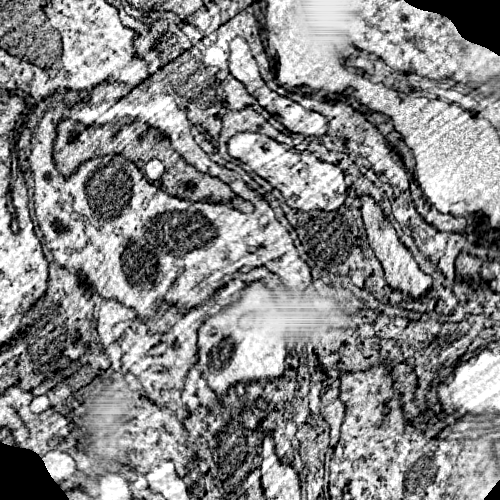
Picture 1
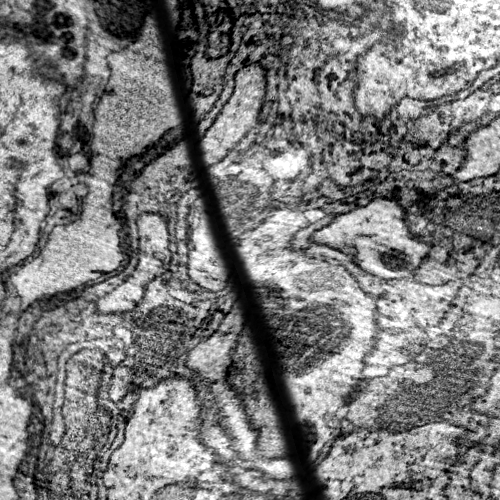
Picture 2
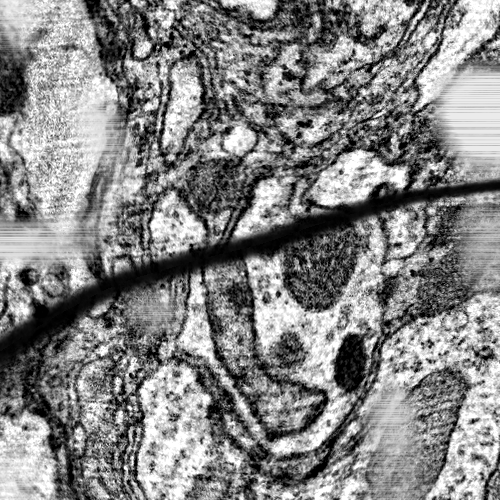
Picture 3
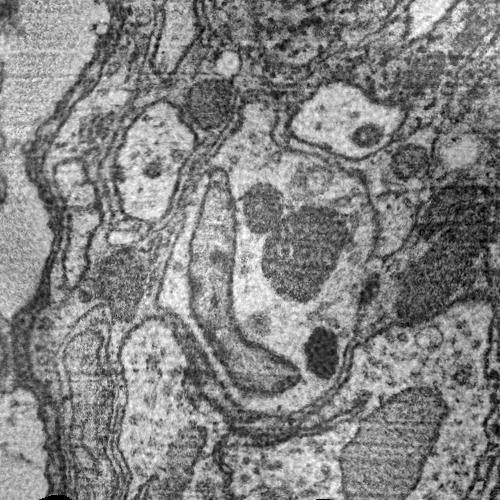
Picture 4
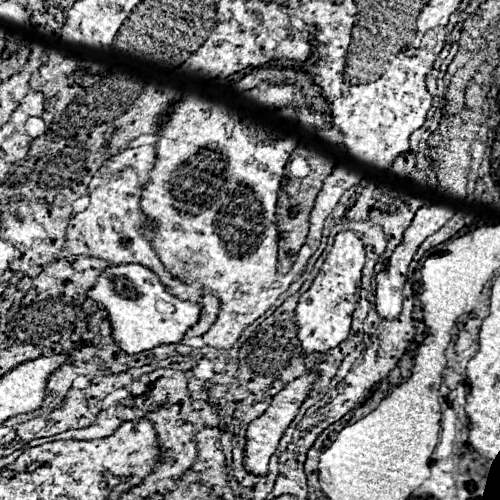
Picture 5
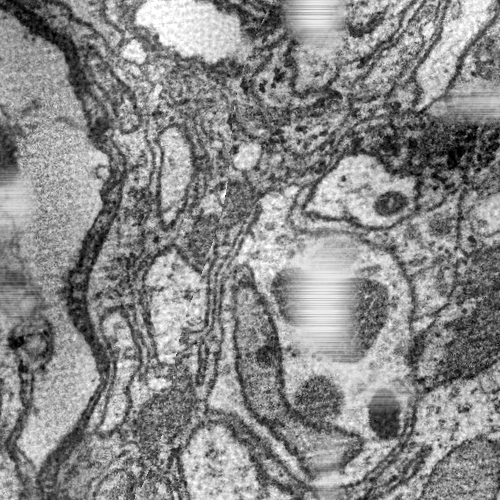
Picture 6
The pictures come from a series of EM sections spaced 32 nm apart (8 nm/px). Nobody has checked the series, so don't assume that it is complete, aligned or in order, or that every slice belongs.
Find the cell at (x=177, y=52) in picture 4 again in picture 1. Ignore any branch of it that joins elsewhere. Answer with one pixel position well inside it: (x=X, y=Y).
(x=399, y=268)

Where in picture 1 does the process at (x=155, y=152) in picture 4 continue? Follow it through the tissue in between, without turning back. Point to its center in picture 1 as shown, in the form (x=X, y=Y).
(x=310, y=182)

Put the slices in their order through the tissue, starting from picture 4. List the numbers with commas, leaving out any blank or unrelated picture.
4, 3, 6, 2, 5, 1

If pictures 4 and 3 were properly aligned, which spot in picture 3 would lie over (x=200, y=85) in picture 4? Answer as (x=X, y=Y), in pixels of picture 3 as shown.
(x=208, y=163)

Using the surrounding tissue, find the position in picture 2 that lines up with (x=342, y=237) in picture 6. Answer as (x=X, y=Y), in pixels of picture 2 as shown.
(x=340, y=267)

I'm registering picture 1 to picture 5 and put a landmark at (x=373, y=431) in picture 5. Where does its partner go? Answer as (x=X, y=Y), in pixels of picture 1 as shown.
(x=428, y=155)

